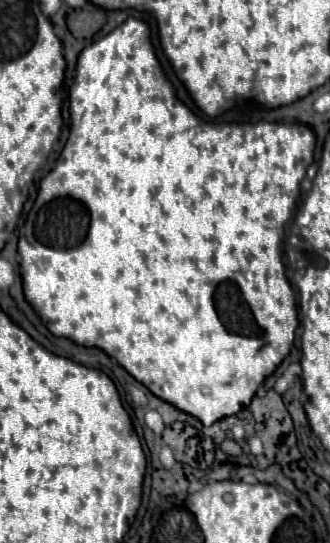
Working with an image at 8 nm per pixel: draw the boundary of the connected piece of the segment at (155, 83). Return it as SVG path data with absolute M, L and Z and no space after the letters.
M127 18L111 34L93 42L79 54L77 76L69 90L69 100L73 134L69 134L55 168L41 180L39 196L27 216L23 226L25 230L19 236L19 254L23 258L21 276L27 300L35 306L51 334L71 338L81 346L97 346L105 350L155 396L183 412L193 414L205 426L211 426L223 416L241 412L245 406L249 406L261 382L273 374L273 370L289 354L295 330L299 326L295 293L285 276L279 246L283 239L283 228L299 196L299 184L313 162L313 128L301 122L289 124L265 120L257 124L221 122L221 128L215 122L203 122L175 96L175 90L155 56L151 30L143 20L137 18Z

